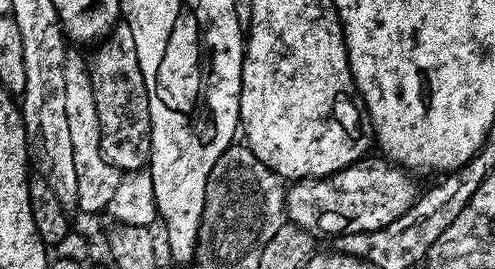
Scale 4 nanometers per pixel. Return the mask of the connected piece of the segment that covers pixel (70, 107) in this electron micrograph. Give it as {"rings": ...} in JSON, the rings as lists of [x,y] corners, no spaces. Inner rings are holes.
{"rings":[[[70,49],[66,53],[66,117],[70,124],[70,141],[74,145],[74,169],[77,170],[78,203],[77,208],[86,213],[96,213],[111,204],[114,193],[122,178],[122,173],[104,156],[100,147],[100,122],[98,121],[98,109],[94,105],[94,89],[92,88],[92,77],[86,66],[86,59],[79,55],[79,50]]]}

